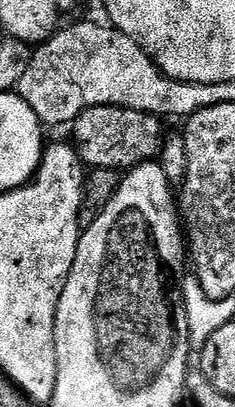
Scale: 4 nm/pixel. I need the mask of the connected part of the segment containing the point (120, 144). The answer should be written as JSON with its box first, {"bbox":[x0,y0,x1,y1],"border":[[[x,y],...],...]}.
{"bbox":[70,104,166,170],"border":[[[113,104],[94,106],[82,110],[78,114],[78,118],[72,121],[70,125],[72,137],[70,137],[70,140],[76,149],[76,153],[80,155],[80,159],[84,161],[89,169],[115,168],[117,170],[127,170],[136,168],[140,164],[155,161],[159,157],[166,137],[166,129],[164,130],[160,124],[163,124],[161,117],[151,116],[138,110],[130,110]]]}

